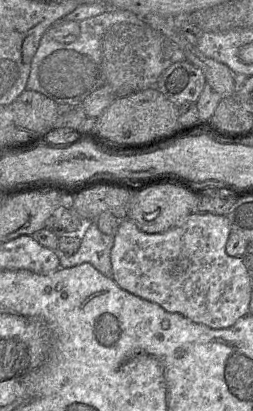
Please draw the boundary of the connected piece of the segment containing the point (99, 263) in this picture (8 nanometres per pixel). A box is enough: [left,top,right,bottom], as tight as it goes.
[59,222,114,277]

